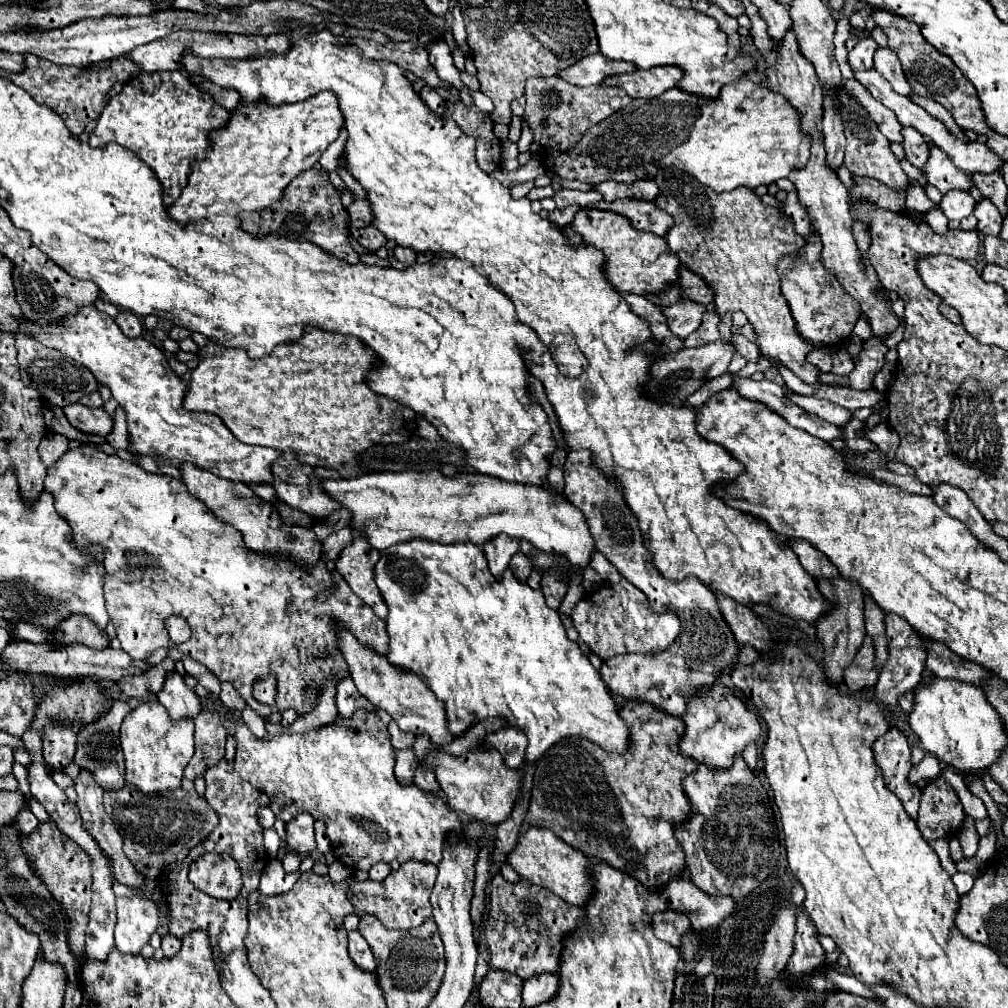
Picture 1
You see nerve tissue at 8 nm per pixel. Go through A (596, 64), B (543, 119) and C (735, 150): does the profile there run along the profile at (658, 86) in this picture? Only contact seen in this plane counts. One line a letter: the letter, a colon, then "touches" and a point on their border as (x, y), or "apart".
A: touches (619, 74)
B: touches (620, 88)
C: touches (654, 96)

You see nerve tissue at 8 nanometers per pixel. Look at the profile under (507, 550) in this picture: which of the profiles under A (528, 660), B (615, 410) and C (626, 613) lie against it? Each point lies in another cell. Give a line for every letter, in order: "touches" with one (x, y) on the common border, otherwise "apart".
A: touches (488, 565)
B: apart
C: apart

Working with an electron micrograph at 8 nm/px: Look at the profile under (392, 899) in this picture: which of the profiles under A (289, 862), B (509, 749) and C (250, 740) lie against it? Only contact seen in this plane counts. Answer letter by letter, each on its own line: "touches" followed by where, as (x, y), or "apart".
A: apart
B: apart
C: touches (420, 860)

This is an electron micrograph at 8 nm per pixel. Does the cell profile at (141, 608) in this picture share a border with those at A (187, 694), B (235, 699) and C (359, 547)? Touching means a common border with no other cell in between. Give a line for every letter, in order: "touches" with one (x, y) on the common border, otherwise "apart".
A: apart
B: touches (236, 690)
C: touches (358, 596)

